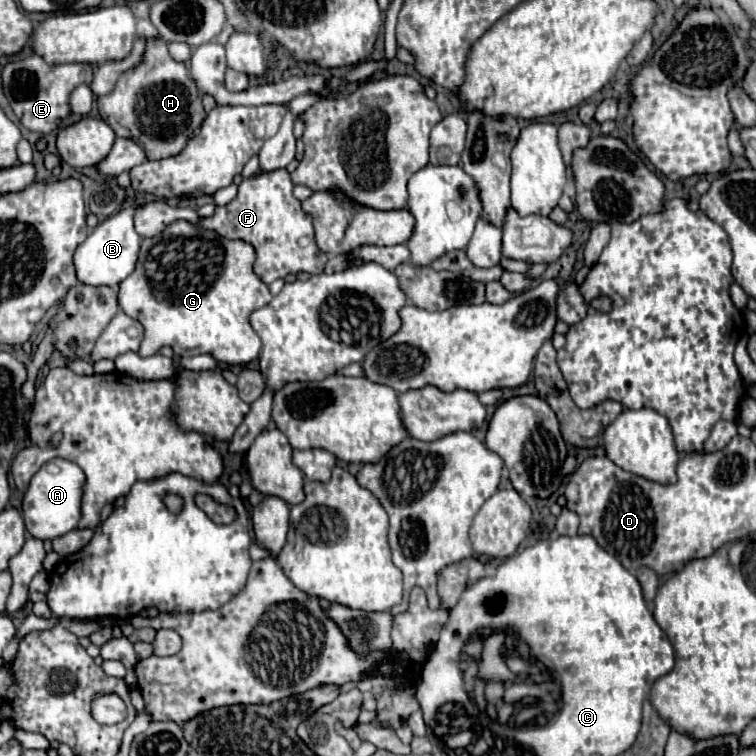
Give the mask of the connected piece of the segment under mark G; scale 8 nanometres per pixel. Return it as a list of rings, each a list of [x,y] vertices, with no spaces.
[[[184,219],[170,223],[160,235],[144,239],[136,269],[120,283],[118,303],[122,311],[144,325],[144,339],[138,355],[150,357],[160,347],[172,347],[176,355],[210,353],[216,361],[226,365],[246,365],[258,357],[262,341],[252,329],[248,317],[252,311],[264,307],[272,295],[268,285],[254,273],[252,265],[256,251],[250,243],[240,239],[220,237],[216,231],[204,231]]]

